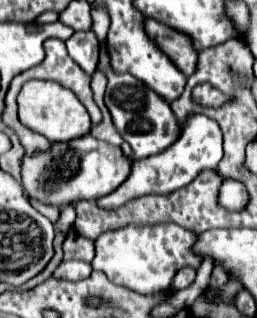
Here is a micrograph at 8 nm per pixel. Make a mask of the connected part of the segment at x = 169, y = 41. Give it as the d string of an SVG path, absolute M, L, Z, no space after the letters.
M146 19L146 31L148 37L158 43L158 47L174 61L174 65L184 73L192 75L196 71L196 57L198 51L192 47L192 39L164 23L158 23L154 19Z

